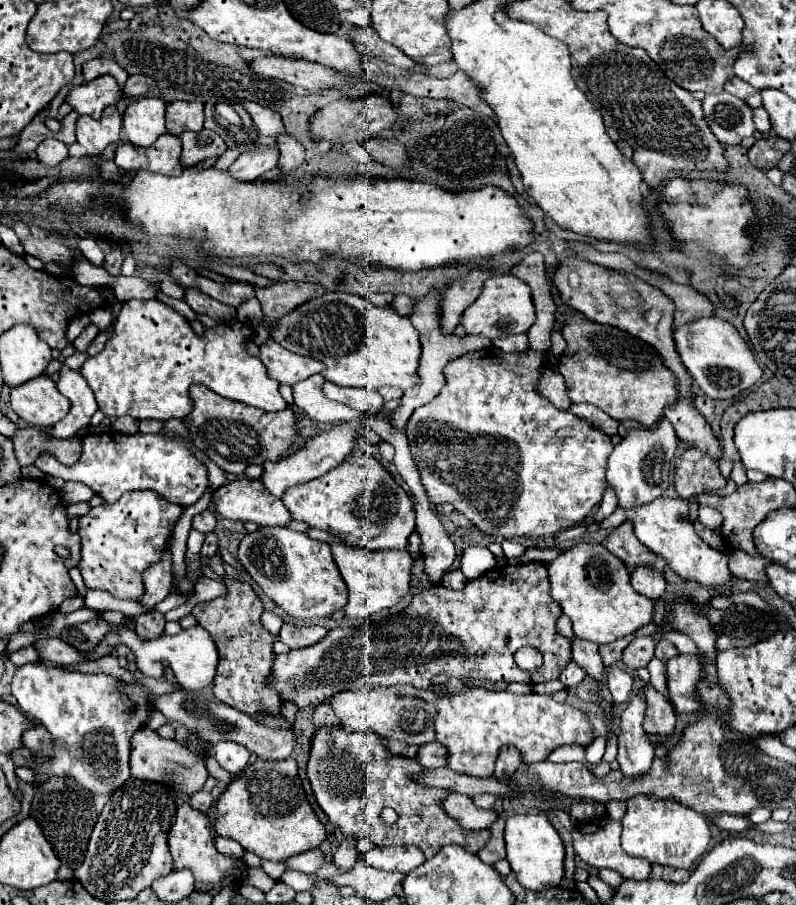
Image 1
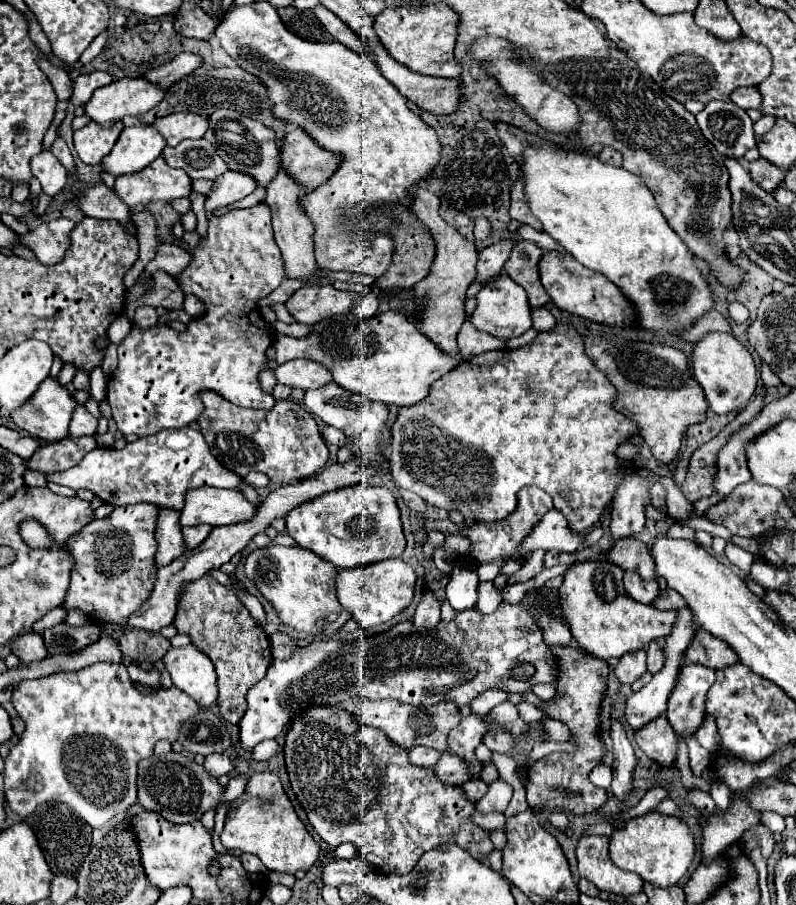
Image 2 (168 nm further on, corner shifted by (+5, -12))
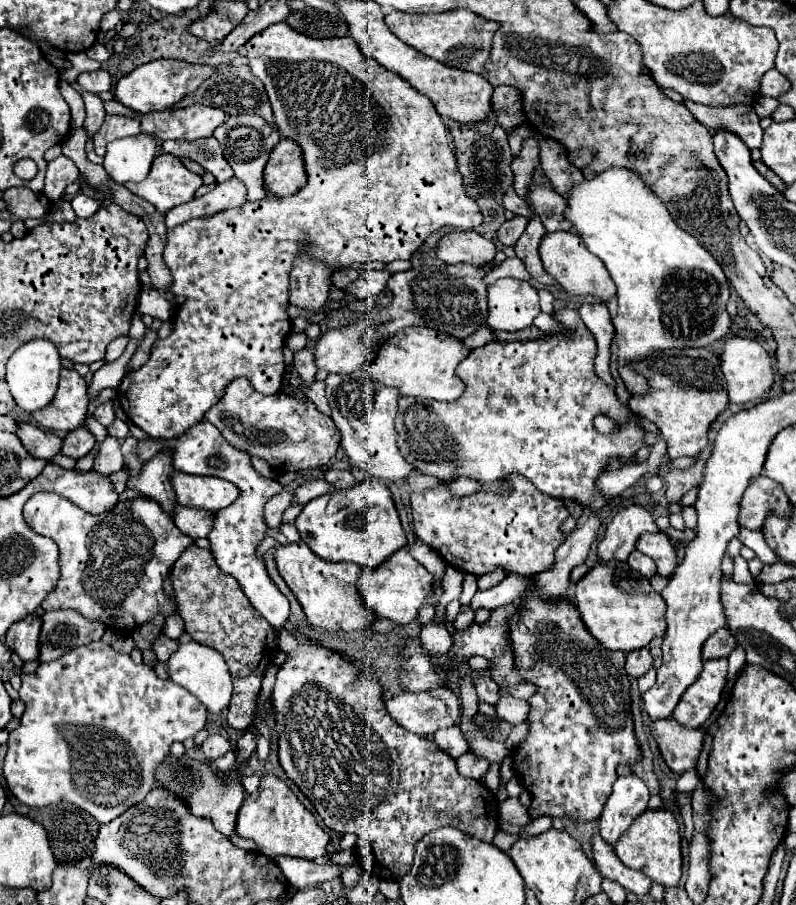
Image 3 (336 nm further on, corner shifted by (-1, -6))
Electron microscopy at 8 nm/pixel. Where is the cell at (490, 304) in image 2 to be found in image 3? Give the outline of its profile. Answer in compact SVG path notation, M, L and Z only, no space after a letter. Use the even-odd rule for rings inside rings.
M501 278L487 288L489 298L489 318L491 330L517 332L533 324L539 310L537 290L529 282L515 278Z

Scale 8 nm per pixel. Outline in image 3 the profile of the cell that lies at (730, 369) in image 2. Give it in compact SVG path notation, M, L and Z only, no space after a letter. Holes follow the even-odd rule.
M729 336L725 342L725 348L719 354L719 366L727 380L727 396L731 404L745 404L753 400L761 400L763 394L773 384L773 358L765 350L761 342L755 338L741 338L741 336Z

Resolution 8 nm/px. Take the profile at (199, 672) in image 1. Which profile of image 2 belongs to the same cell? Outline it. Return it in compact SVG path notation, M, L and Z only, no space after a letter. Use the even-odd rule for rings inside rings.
M193 644L171 648L163 656L165 668L171 674L173 686L189 694L201 708L217 702L217 674L213 662Z

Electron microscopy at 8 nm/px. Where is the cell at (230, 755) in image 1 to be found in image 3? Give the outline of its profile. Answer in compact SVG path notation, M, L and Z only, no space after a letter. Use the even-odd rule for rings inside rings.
M213 734L213 736L209 736L209 738L203 742L201 750L203 750L203 754L207 756L207 760L211 760L211 762L213 762L213 760L221 758L223 754L227 754L227 752L231 750L231 744L229 744L223 736Z

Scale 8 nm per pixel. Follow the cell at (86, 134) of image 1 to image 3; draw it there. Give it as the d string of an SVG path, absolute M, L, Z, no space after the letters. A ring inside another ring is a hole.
M105 116L105 122L101 128L93 134L93 146L99 156L105 156L105 146L113 140L125 138L125 136L135 136L141 132L141 124L135 118L127 116Z

